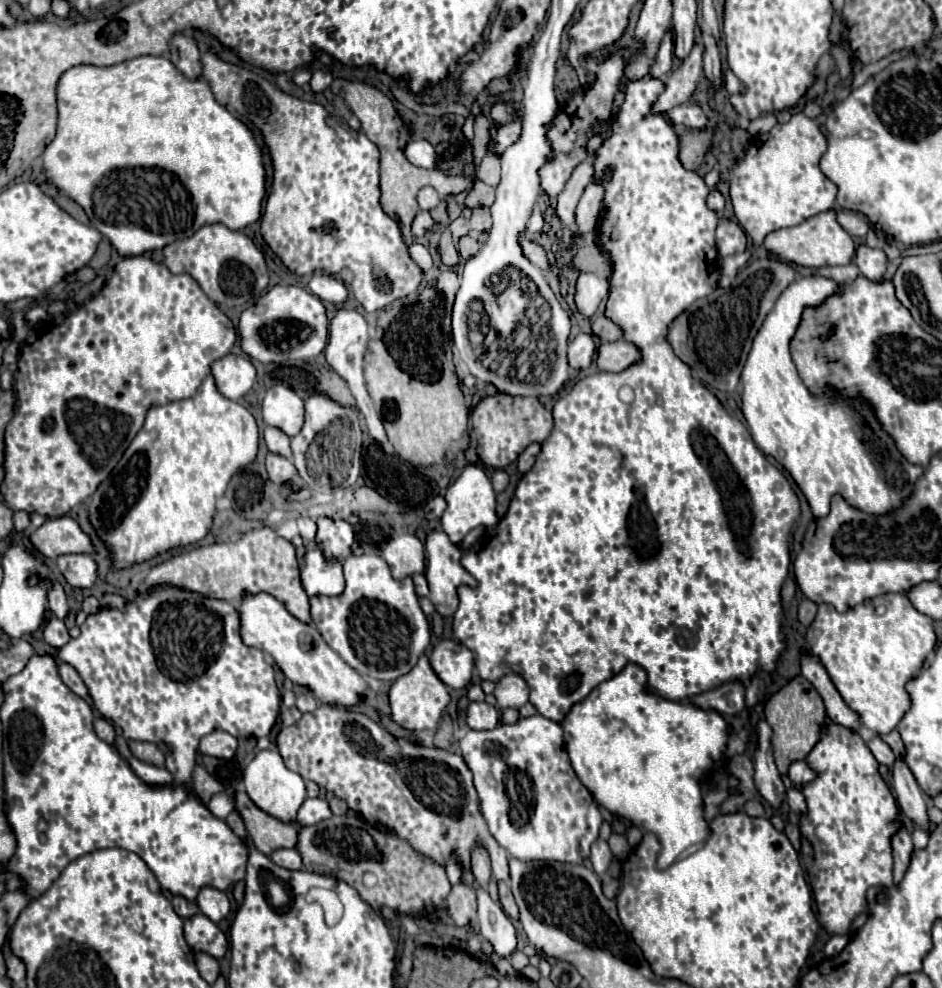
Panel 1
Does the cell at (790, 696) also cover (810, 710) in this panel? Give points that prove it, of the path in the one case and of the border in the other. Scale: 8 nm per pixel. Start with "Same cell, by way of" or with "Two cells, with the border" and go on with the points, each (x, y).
Same cell, by way of (800, 702)

